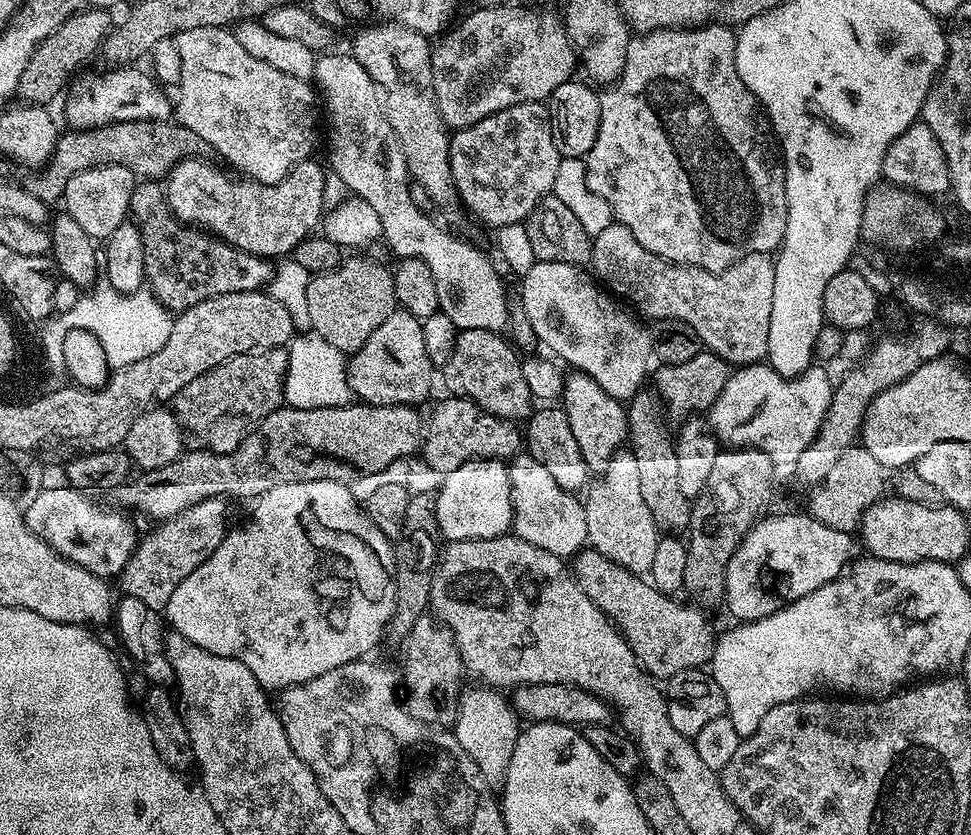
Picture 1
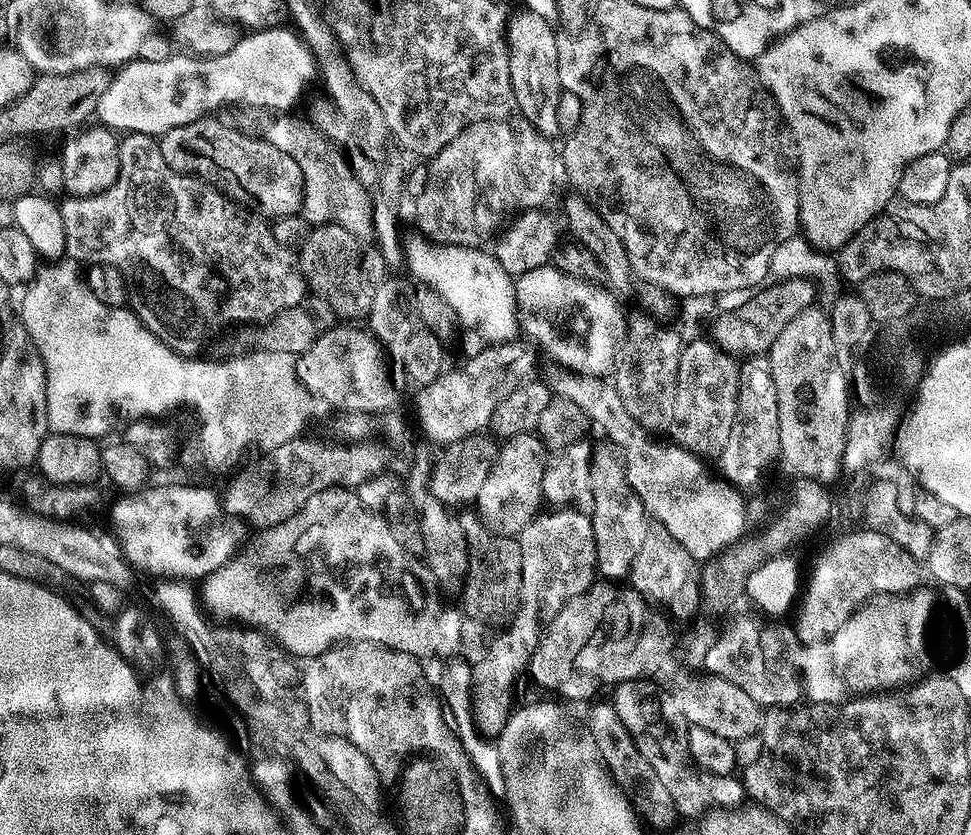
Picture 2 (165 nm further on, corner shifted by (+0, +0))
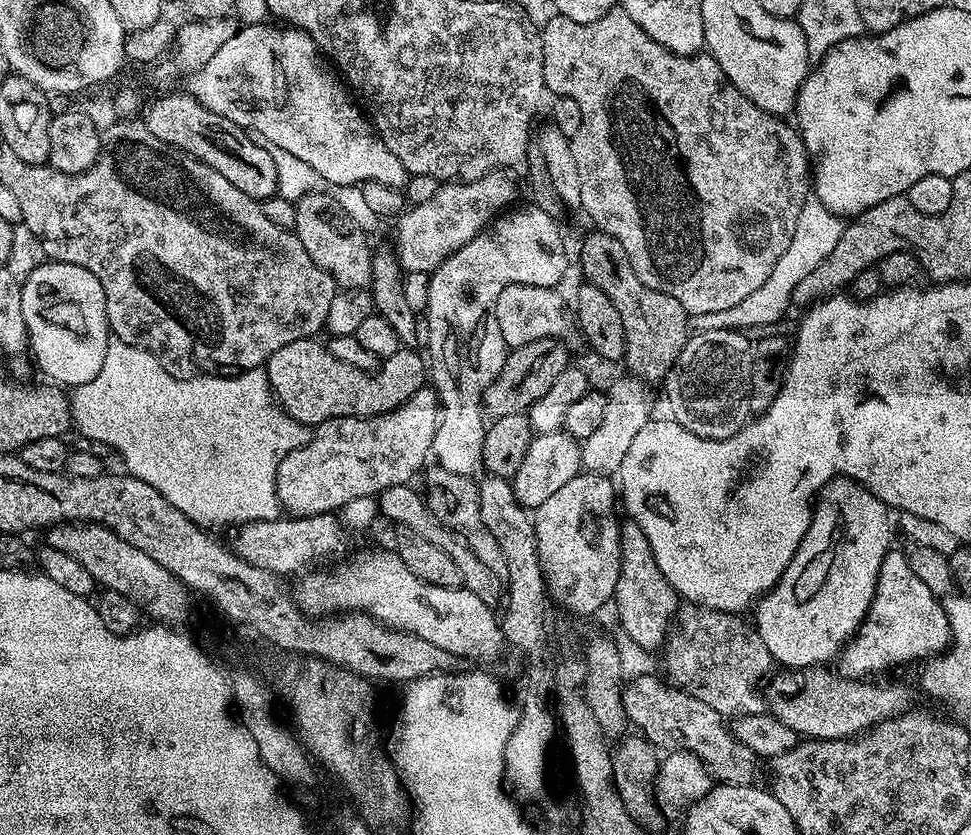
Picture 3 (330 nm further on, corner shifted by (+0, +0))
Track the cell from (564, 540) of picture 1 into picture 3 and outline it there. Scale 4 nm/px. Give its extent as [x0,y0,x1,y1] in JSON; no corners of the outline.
[580,374,649,477]

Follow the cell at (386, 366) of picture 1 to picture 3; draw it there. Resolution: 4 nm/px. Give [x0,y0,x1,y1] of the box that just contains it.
[266,338,380,426]

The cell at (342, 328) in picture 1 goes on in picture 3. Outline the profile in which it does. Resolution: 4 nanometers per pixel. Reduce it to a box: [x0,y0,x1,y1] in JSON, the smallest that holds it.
[296,190,374,290]

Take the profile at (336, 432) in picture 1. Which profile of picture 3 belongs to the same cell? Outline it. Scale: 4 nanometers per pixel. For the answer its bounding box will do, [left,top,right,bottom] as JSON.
[484,339,569,418]

